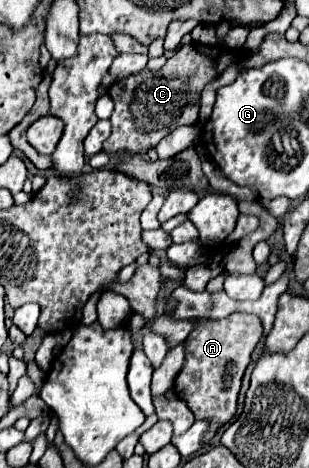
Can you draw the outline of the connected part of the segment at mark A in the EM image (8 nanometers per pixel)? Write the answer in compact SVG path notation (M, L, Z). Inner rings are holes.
M232 313L224 319L218 321L198 321L194 325L194 329L190 331L190 335L184 341L184 367L180 369L180 373L174 379L174 393L188 405L188 409L194 413L196 421L206 419L210 423L206 437L202 439L202 445L208 445L212 441L212 437L216 435L216 431L224 425L230 423L230 419L236 413L236 405L238 405L238 391L240 391L240 383L242 383L242 375L246 365L250 363L250 355L256 347L256 343L262 337L262 323L258 321L258 317L248 315L248 313Z

